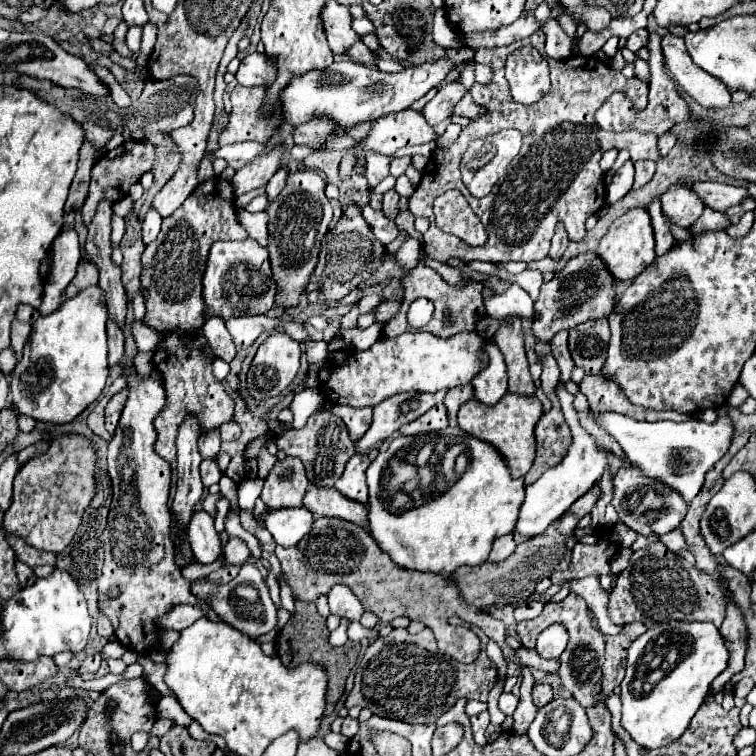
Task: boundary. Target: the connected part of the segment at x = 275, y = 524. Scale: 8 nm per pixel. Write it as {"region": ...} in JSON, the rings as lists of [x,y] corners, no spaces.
{"region":[[[282,508],[270,510],[268,514],[258,514],[264,528],[274,536],[274,542],[280,546],[294,546],[310,530],[314,516],[306,508]]]}

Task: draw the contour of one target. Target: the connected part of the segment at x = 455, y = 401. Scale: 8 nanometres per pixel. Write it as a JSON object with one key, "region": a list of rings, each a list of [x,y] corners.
{"region":[[[466,384],[466,386],[458,386],[458,388],[452,388],[446,398],[444,398],[444,406],[448,410],[448,418],[450,418],[450,426],[456,426],[456,412],[458,408],[472,400],[474,398],[474,390],[472,390],[472,384]]]}

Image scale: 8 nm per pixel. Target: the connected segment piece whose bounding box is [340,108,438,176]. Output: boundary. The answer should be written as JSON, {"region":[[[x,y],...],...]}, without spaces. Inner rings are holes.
{"region":[[[406,108],[398,114],[386,114],[386,118],[378,118],[366,138],[366,142],[360,142],[356,148],[348,150],[348,154],[344,156],[342,164],[340,164],[340,174],[342,176],[350,176],[352,174],[352,168],[358,164],[360,156],[364,150],[374,150],[378,154],[384,154],[384,156],[394,156],[396,150],[404,148],[404,146],[416,146],[416,144],[426,144],[426,142],[436,142],[438,136],[434,132],[434,128],[426,122],[424,114],[422,112],[416,112],[412,108]]]}

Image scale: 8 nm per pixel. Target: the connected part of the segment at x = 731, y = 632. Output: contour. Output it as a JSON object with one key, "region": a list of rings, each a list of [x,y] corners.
{"region":[[[730,602],[728,604],[728,610],[726,610],[726,620],[720,628],[720,634],[722,634],[722,640],[724,640],[724,646],[728,648],[730,652],[730,660],[728,660],[728,668],[716,678],[716,682],[712,682],[710,686],[710,694],[718,694],[724,690],[724,686],[728,684],[728,680],[738,674],[744,666],[744,652],[746,652],[746,638],[748,638],[748,632],[746,632],[746,626],[744,626],[744,618],[740,614],[740,610]]]}

